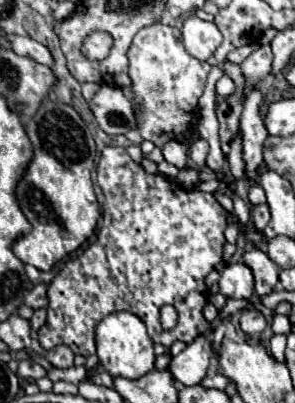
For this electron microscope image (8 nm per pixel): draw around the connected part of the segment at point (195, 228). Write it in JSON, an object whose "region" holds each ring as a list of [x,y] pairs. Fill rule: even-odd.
{"region":[[[105,147],[101,151],[97,179],[105,193],[103,225],[97,231],[95,243],[89,245],[76,259],[67,261],[47,285],[47,323],[37,331],[41,347],[53,349],[57,345],[67,345],[75,355],[81,353],[83,357],[89,357],[95,351],[95,327],[103,317],[117,311],[129,311],[137,315],[147,325],[153,343],[161,343],[167,349],[175,341],[195,341],[195,337],[207,329],[207,321],[203,317],[203,307],[207,303],[205,277],[215,267],[215,263],[221,261],[227,211],[215,201],[211,193],[187,191],[163,175],[145,173],[145,169],[135,163],[123,147]],[[167,303],[173,305],[179,313],[179,321],[171,331],[163,331],[159,323],[159,309]]]}

